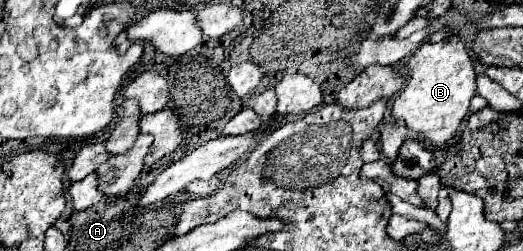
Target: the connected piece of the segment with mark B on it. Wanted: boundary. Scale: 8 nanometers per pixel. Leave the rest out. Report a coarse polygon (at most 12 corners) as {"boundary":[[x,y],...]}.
{"boundary":[[453,34],[407,60],[393,118],[441,146],[477,92]]}

